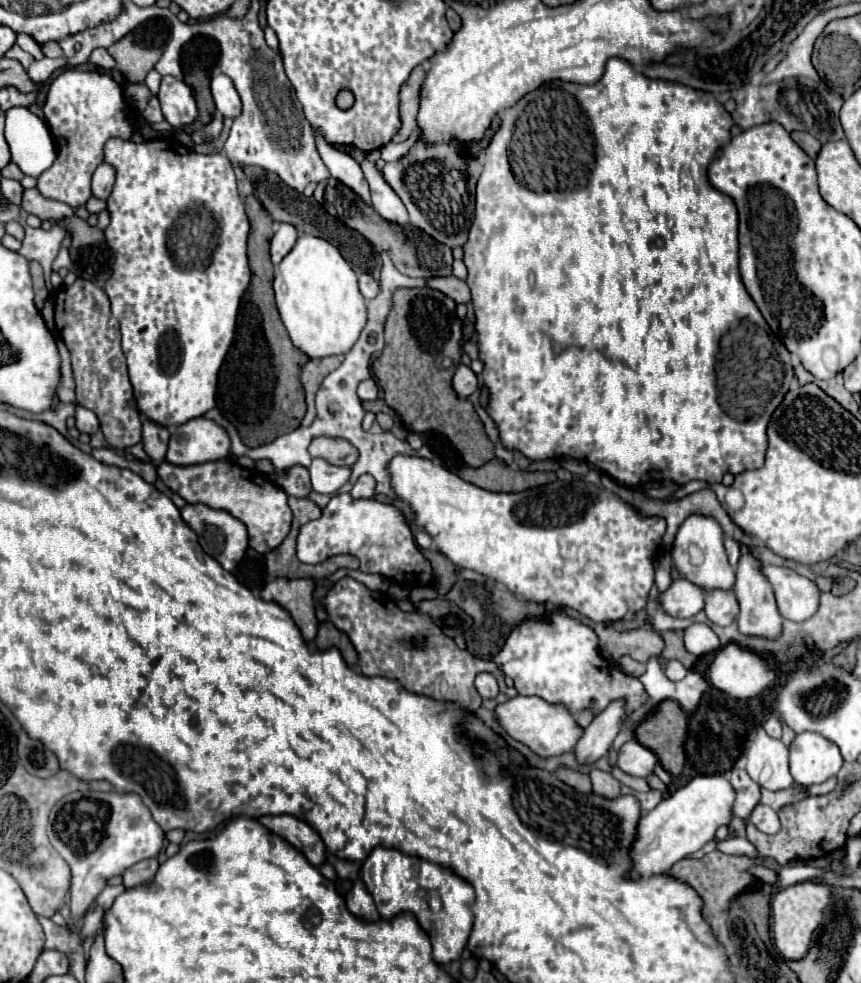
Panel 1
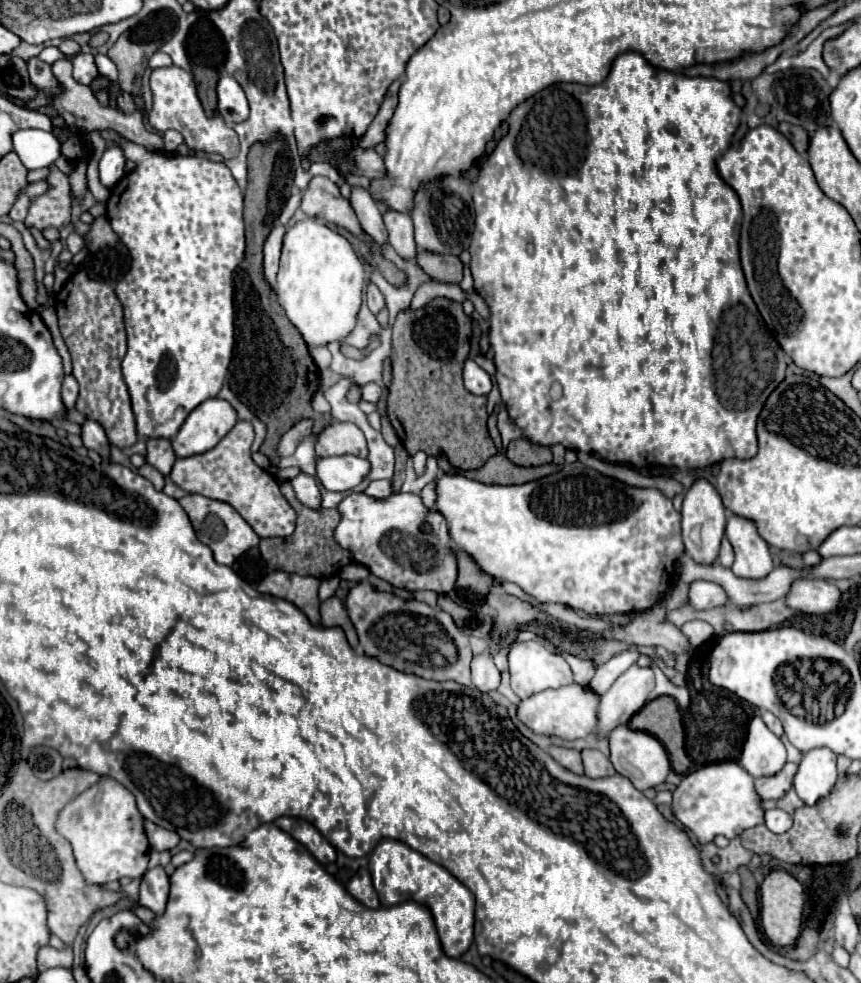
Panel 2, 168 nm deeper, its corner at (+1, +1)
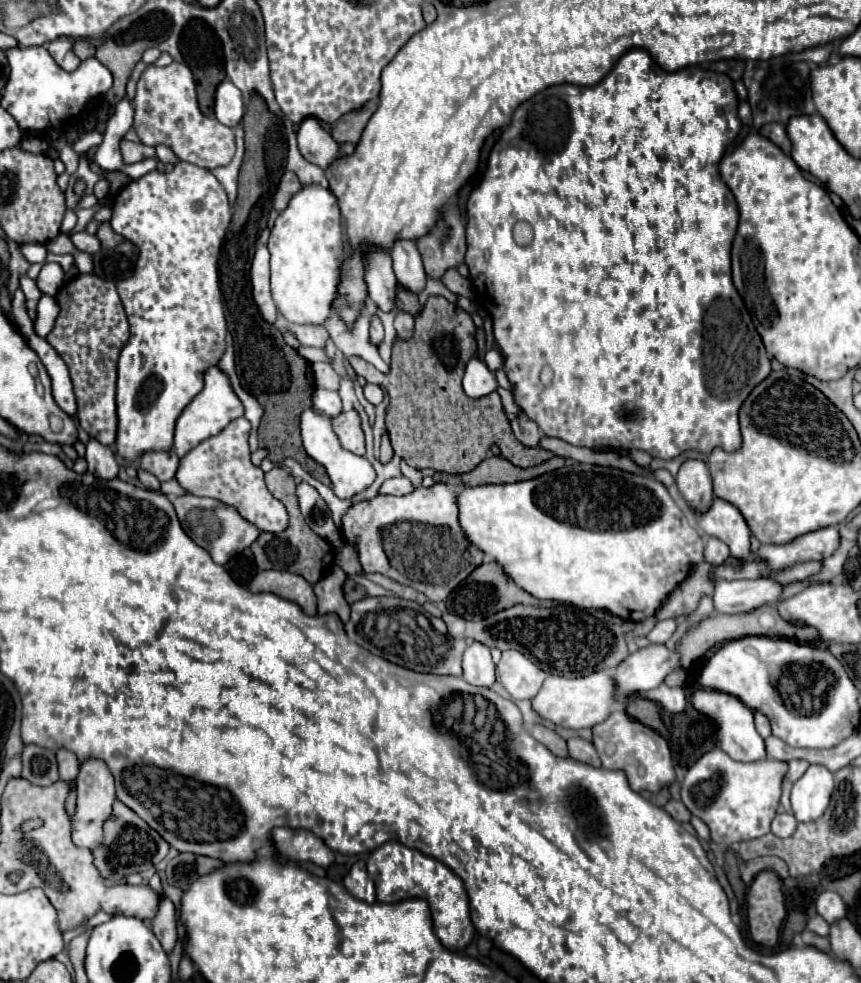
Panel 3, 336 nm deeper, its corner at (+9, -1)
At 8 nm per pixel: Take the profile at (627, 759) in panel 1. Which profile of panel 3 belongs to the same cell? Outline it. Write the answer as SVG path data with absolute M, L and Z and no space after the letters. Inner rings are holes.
M615 708L605 722L593 726L593 746L599 752L603 768L627 772L635 792L647 790L657 794L661 788L675 782L675 762L669 742L659 732L653 732L653 728L629 718L625 708Z

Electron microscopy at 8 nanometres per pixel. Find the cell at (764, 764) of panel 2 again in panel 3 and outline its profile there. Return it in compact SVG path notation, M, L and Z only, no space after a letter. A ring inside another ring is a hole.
M699 688L699 690L693 692L691 702L693 702L693 706L699 712L703 712L709 718L713 718L713 722L717 726L719 748L723 752L727 752L733 760L739 760L739 762L757 762L757 760L765 760L767 758L763 738L759 736L759 732L755 730L755 724L753 724L753 710L747 708L741 700L737 700L731 694L719 692L719 690Z

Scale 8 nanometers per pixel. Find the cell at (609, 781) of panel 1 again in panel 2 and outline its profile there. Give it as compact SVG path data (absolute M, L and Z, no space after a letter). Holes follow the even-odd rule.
M583 750L581 756L583 756L583 766L585 766L585 776L589 776L589 778L607 778L607 776L615 774L613 764L599 750Z

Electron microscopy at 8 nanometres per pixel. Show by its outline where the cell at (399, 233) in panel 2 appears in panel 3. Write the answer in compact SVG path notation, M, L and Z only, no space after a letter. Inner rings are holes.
M397 240L393 244L391 258L393 258L393 270L395 270L399 286L403 286L405 290L409 290L413 294L419 294L425 288L427 274L423 270L421 254L417 252L415 242Z

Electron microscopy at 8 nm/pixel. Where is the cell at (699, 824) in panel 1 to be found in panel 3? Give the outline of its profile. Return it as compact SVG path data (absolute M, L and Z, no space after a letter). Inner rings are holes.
M713 748L689 768L681 786L681 800L691 814L699 816L709 826L713 842L731 846L761 838L771 830L787 770L787 762L781 760L765 758L745 764L729 758L721 748Z

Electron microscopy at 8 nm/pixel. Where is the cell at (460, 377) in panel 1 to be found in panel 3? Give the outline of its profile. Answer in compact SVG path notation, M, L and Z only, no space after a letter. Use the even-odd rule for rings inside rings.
M471 358L465 376L463 376L463 390L469 398L483 398L499 388L495 374L487 368L487 364L479 358Z

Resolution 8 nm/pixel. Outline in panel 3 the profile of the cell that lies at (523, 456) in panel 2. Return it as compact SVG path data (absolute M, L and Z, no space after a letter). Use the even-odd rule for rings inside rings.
M431 296L415 320L413 338L395 342L389 374L369 378L369 382L383 386L391 398L391 406L387 410L387 430L395 454L407 464L415 468L463 474L485 460L493 442L501 448L503 458L521 468L543 464L553 456L553 452L543 448L527 448L515 438L499 396L491 396L487 402L465 396L461 380L465 364L475 356L475 352L477 344L471 316L463 310L461 318L461 308L457 304L451 304L441 296Z

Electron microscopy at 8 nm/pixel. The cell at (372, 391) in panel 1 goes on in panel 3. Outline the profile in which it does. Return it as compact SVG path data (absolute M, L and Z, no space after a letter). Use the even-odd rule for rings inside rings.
M367 384L365 388L365 398L371 402L371 404L381 404L383 402L383 390L377 386L377 384Z

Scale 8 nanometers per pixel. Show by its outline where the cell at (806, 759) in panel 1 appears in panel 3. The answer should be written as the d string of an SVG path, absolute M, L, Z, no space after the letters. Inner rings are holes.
M811 764L809 770L793 784L791 806L799 822L813 822L823 816L833 794L833 774L819 764Z

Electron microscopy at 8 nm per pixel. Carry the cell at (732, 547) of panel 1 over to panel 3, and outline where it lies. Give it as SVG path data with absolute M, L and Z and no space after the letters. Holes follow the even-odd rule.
M709 538L705 544L705 560L711 564L721 564L729 556L729 546L719 538Z

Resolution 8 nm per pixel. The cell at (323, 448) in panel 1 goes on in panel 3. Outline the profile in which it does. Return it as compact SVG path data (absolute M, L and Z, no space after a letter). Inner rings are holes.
M355 410L343 412L335 418L335 432L347 450L359 456L365 454L365 434L361 428L361 418Z

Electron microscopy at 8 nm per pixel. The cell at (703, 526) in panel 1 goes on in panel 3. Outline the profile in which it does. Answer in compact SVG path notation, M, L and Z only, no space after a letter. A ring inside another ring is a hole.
M685 460L675 476L683 500L693 510L707 510L713 500L711 474L703 460Z

